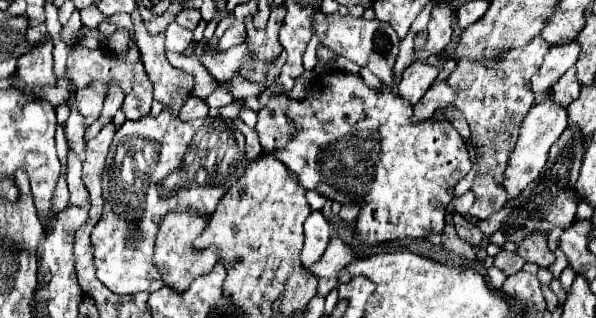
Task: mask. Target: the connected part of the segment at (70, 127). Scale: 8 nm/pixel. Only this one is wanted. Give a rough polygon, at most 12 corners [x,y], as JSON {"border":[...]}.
{"border":[[71,91],[70,116],[66,120],[66,140],[78,158],[86,158],[84,118],[75,106]]}

